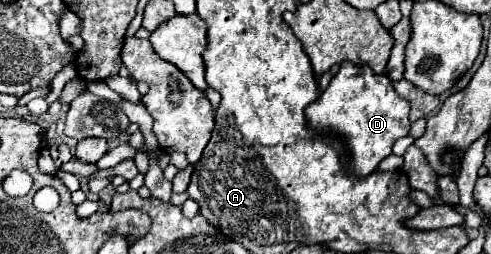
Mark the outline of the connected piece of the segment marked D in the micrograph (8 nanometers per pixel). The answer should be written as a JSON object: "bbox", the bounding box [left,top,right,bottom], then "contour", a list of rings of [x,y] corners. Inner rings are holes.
{"bbox":[307,60,409,176],"contour":[[[343,60],[339,72],[333,76],[321,98],[307,106],[307,120],[311,130],[325,130],[343,134],[351,154],[351,170],[357,176],[369,176],[379,162],[391,154],[397,138],[409,134],[409,102],[399,98],[393,82],[385,74],[373,74],[369,66],[357,66]]]}

